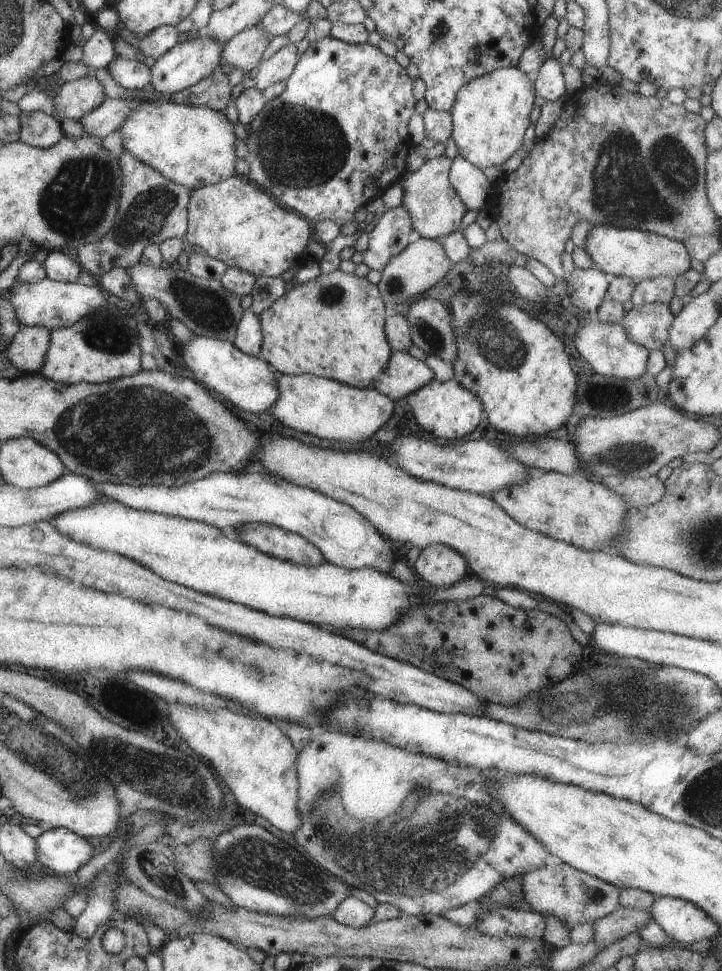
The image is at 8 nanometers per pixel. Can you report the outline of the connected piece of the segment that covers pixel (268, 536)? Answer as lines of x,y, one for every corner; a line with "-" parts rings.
244,523
235,528
235,538
268,556
301,565
316,566
325,561
322,551
307,538
279,526

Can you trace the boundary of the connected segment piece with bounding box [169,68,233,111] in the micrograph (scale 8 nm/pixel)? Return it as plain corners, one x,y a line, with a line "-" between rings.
218,68
191,87
171,94
169,99
179,105
205,106
221,111
229,105
232,88
228,75

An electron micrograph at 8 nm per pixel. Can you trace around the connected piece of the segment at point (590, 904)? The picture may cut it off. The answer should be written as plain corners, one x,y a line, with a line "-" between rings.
564,862
556,866
544,865
525,870
521,875
521,889
525,907
562,919
570,930
584,923
595,923
620,906
620,887

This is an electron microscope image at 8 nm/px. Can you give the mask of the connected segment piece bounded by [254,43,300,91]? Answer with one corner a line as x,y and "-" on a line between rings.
288,43
278,50
271,58
258,64
258,73
255,77
256,88
266,90
275,82
285,81
293,72
299,61
296,43

